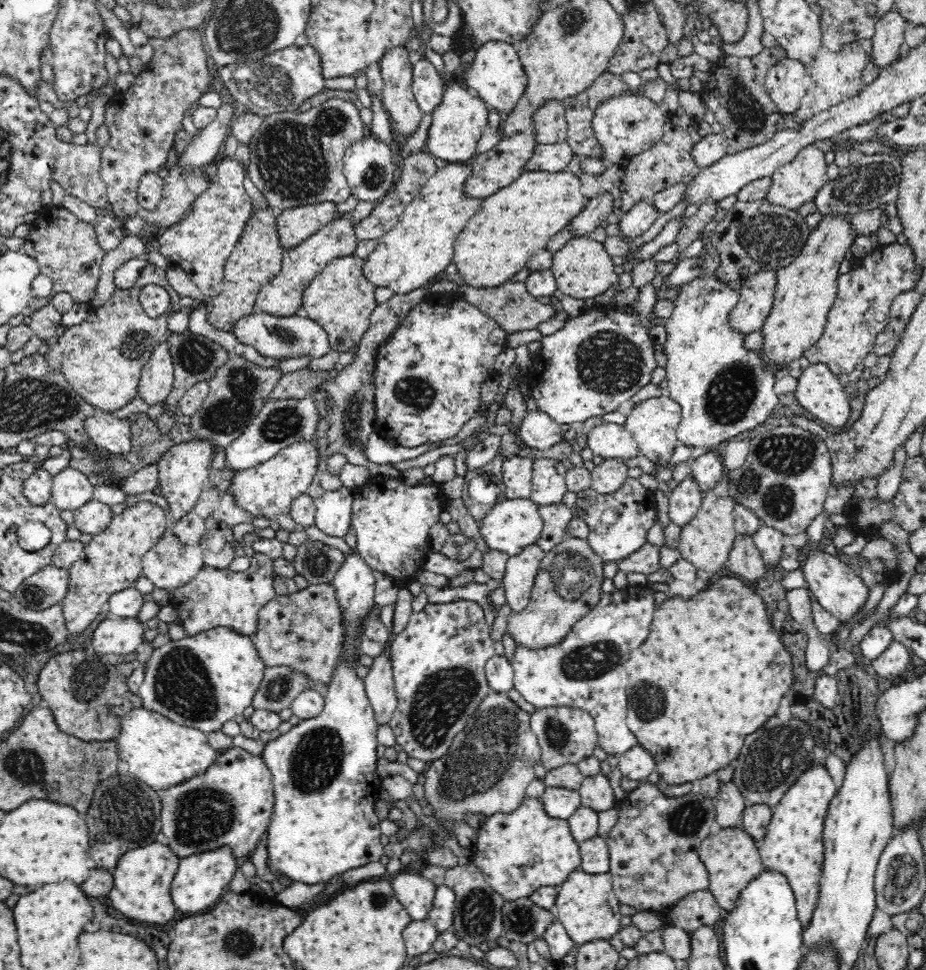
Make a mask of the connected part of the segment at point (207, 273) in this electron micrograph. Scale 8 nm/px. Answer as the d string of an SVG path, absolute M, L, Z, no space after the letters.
M224 158L212 170L214 176L209 180L209 188L196 198L189 212L155 238L156 249L168 260L169 266L186 273L208 300L222 292L227 258L258 209L244 189L245 169L235 158Z

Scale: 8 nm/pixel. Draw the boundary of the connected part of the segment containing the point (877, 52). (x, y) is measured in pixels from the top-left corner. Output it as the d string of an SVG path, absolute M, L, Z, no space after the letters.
M896 10L887 12L878 19L874 36L871 38L872 53L870 60L880 69L899 59L899 50L904 40L904 28L907 22Z

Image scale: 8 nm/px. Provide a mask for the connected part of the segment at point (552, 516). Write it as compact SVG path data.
M560 501L548 505L539 505L539 513L543 518L543 530L535 545L539 546L546 554L566 539L566 527L573 512L565 503Z

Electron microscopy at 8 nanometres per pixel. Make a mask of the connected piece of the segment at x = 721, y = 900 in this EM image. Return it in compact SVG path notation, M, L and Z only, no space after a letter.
M741 825L733 828L716 828L699 846L699 857L709 874L709 891L716 897L718 904L731 911L746 885L762 871L761 856L755 842Z

